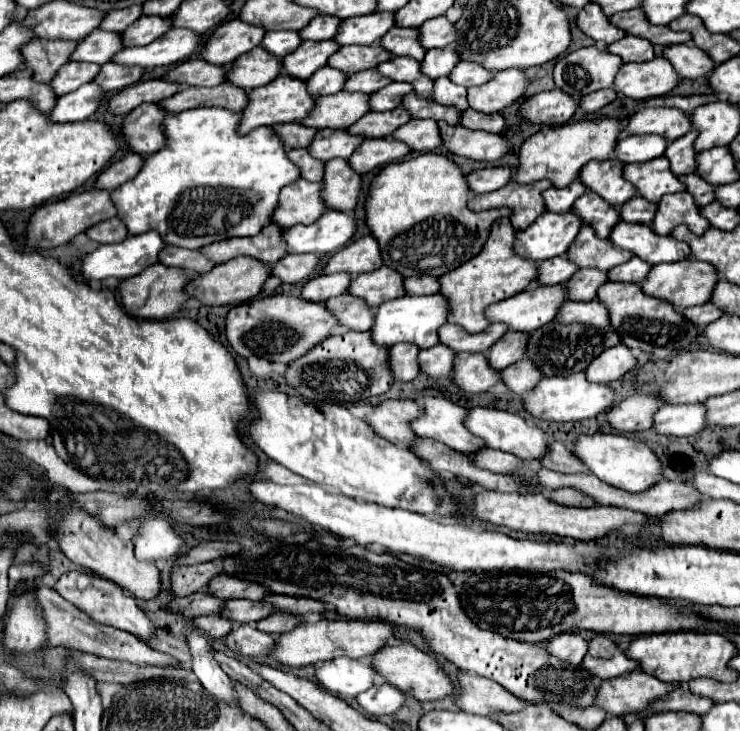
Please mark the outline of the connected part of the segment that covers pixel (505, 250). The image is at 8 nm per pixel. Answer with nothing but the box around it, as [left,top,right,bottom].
[439,217,537,333]

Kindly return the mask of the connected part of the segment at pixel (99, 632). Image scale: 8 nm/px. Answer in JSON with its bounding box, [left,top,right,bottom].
[35,585,183,667]

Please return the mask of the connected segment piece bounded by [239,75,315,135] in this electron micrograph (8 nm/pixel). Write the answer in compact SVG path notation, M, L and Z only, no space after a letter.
M279 75L279 79L275 79L275 83L269 83L267 87L251 89L247 95L251 95L251 103L247 103L247 107L241 111L241 115L243 115L243 119L239 121L239 133L241 135L249 133L251 129L255 129L259 125L275 125L275 123L299 121L299 119L307 117L311 107L315 105L315 99L307 93L305 81L293 79L289 75Z

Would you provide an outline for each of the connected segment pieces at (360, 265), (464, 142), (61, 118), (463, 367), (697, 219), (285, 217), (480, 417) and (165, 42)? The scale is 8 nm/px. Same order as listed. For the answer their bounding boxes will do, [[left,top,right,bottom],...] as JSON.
[[323,235,383,273],[437,123,509,161],[49,83,105,123],[453,353,501,393],[651,191,709,235],[271,179,327,229],[467,407,549,461],[115,29,201,69]]

